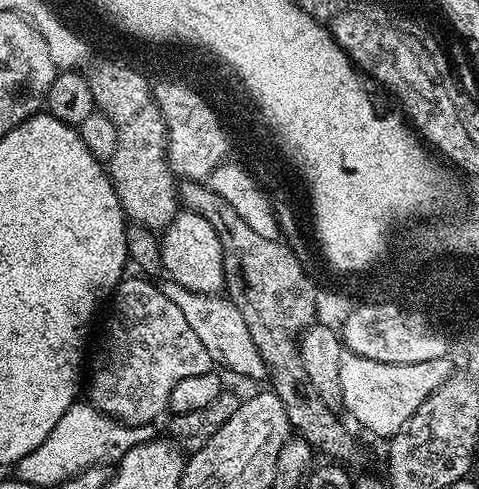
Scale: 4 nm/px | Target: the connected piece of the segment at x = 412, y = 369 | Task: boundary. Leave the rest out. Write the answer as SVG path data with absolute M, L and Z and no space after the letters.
M347 353L340 364L340 392L345 413L350 413L364 429L374 434L381 430L397 432L420 404L452 377L450 361L449 357L444 357L420 364L384 364Z

